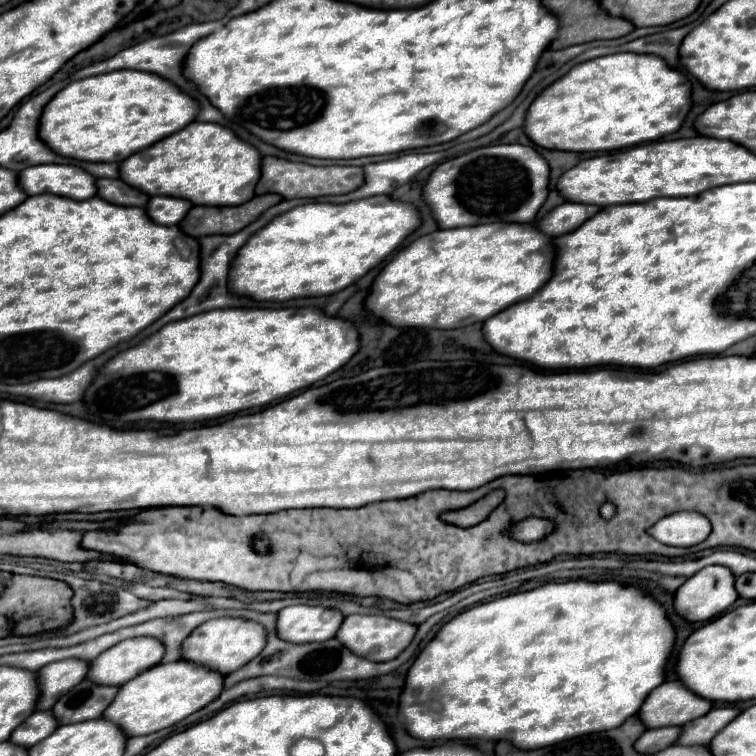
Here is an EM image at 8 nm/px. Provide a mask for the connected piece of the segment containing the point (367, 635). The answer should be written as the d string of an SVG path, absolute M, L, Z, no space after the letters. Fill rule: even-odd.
M352 614L352 616L344 618L340 630L336 632L336 640L360 658L368 658L372 662L388 662L388 660L396 658L412 642L414 634L416 634L416 626L400 622L400 620L392 620L386 616Z

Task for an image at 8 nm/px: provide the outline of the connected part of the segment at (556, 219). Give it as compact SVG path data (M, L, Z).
M564 202L556 206L552 212L548 212L542 220L534 222L534 226L544 232L546 236L562 236L566 232L576 230L584 220L592 218L600 206L588 206L588 204L574 204L574 202Z

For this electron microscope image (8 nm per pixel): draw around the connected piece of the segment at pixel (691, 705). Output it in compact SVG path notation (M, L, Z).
M664 682L648 694L638 718L644 720L646 728L662 726L682 726L688 720L704 716L712 708L710 700L698 698L686 690L680 682Z

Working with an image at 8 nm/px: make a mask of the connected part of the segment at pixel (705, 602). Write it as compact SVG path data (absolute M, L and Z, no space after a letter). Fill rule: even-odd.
M708 566L690 576L674 594L674 610L688 622L706 622L724 614L738 598L734 588L734 576L724 566Z

